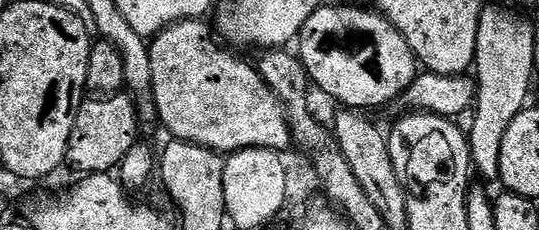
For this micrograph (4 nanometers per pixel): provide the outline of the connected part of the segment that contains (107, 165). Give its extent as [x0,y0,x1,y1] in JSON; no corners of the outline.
[65,91,140,174]

